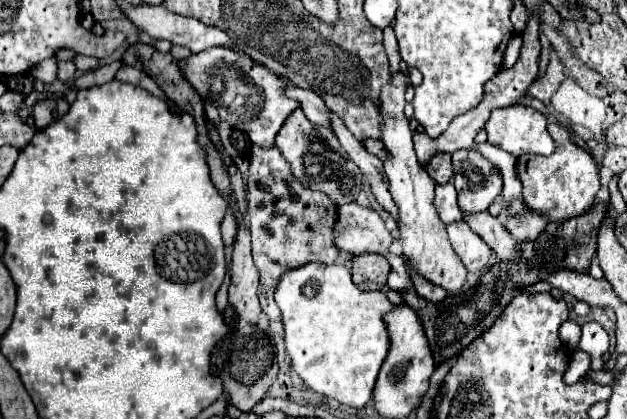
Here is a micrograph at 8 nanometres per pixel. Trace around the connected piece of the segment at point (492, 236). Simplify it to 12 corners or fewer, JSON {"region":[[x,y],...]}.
{"region":[[488,211],[464,221],[496,251],[516,261],[516,241]]}

